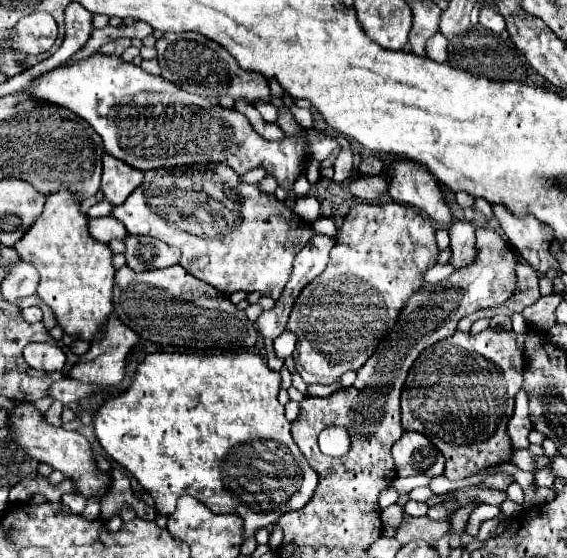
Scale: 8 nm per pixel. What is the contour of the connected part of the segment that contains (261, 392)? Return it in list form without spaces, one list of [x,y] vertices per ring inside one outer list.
[[[158,351],[148,355],[136,371],[132,387],[102,405],[96,415],[96,437],[104,451],[126,467],[152,495],[156,511],[170,515],[176,499],[186,495],[202,501],[212,513],[232,513],[244,520],[244,540],[260,527],[276,523],[284,511],[294,511],[310,501],[318,475],[290,435],[292,423],[278,403],[280,373],[270,371],[256,353],[192,355]]]

